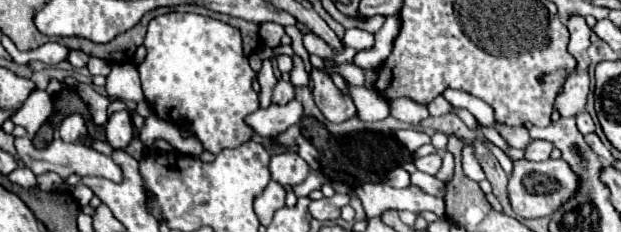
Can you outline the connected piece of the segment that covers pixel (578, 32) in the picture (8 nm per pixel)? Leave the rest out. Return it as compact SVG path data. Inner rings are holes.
M571 17L567 21L567 29L571 33L571 41L569 41L569 53L577 59L577 69L583 69L587 67L587 61L583 59L583 53L589 49L591 41L589 41L589 35L591 35L591 29L585 25L585 19L583 17Z

